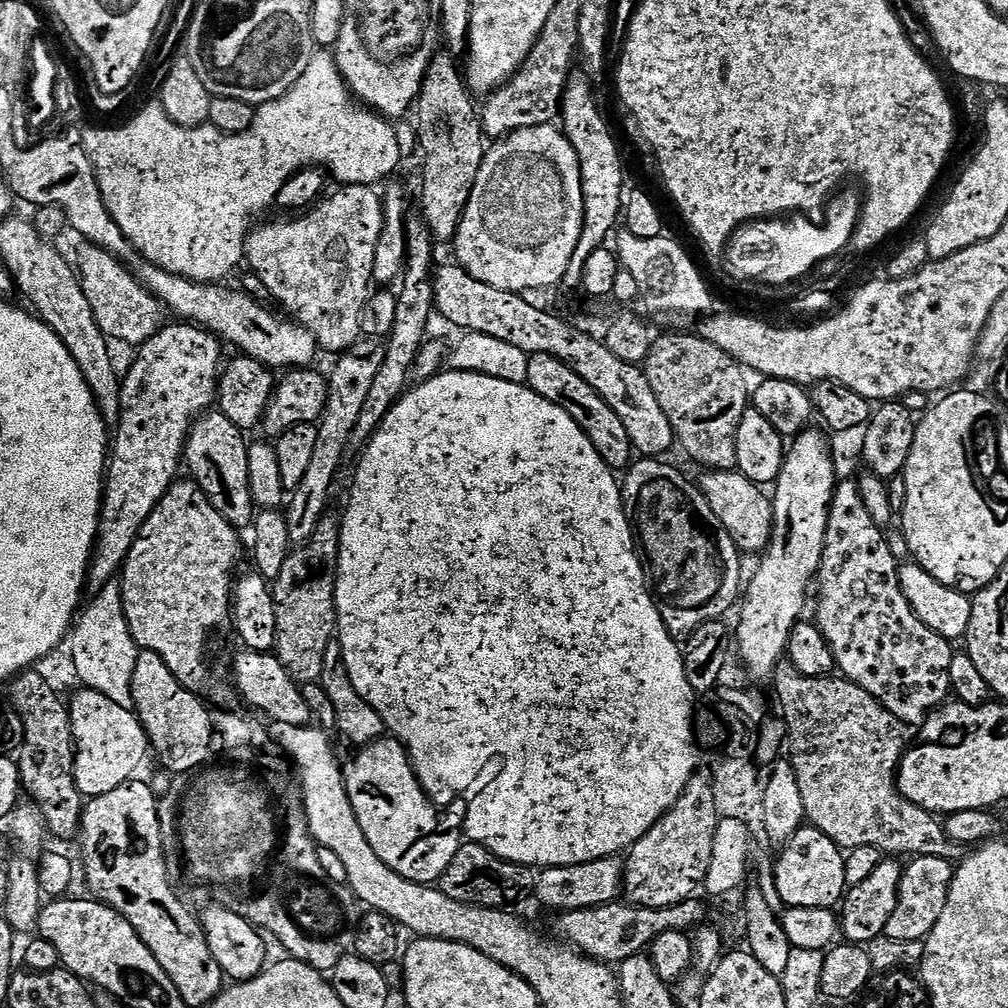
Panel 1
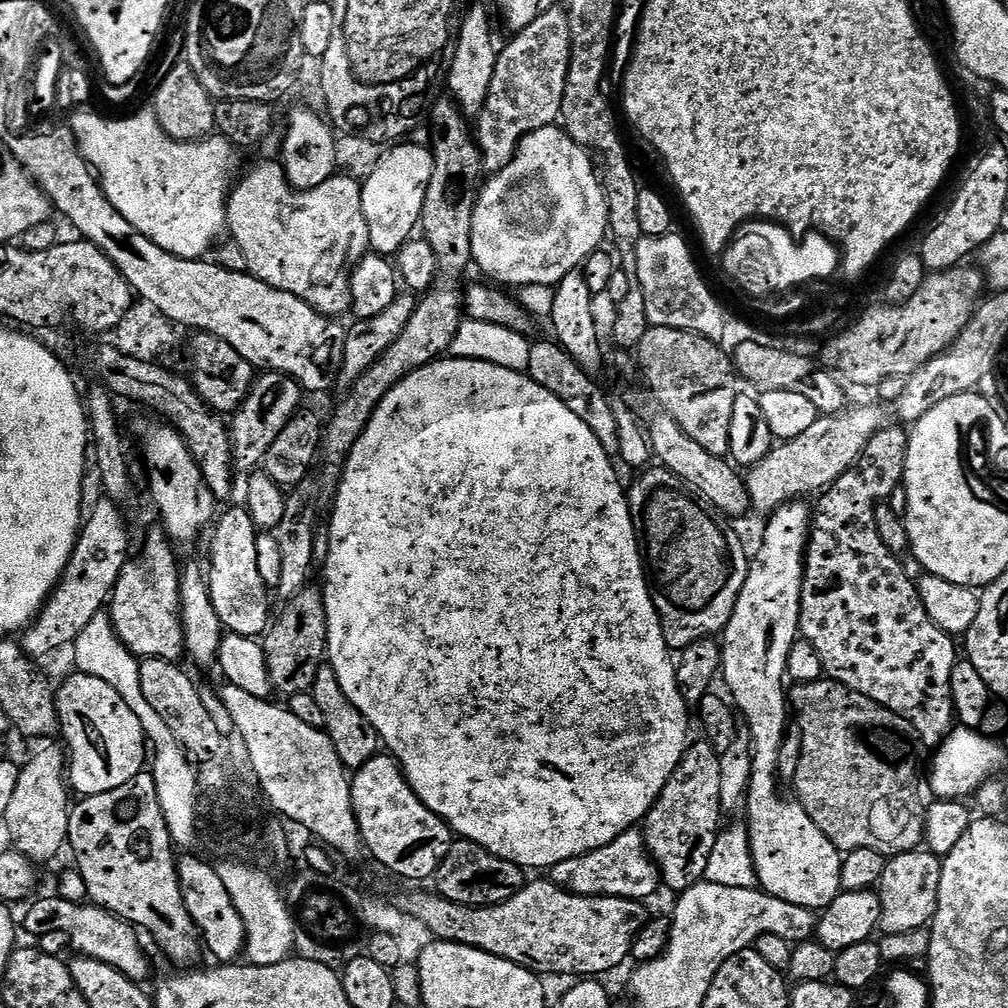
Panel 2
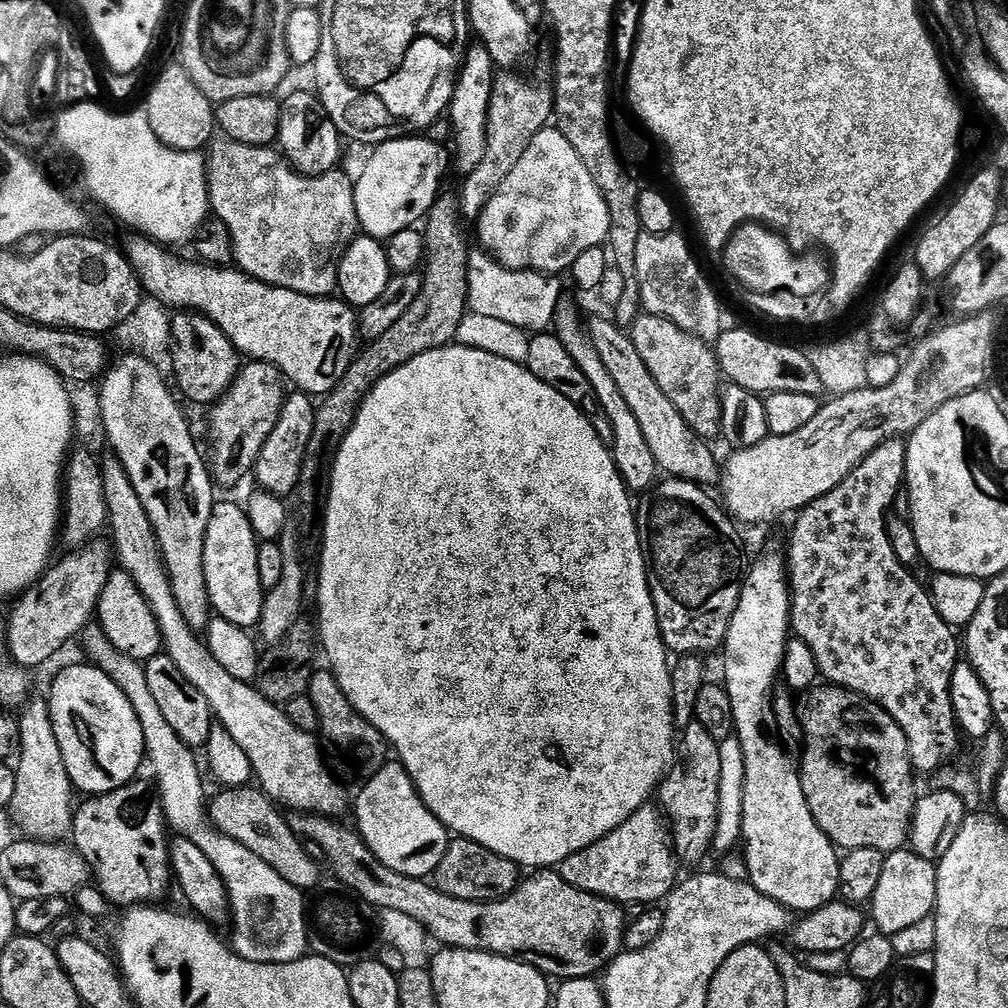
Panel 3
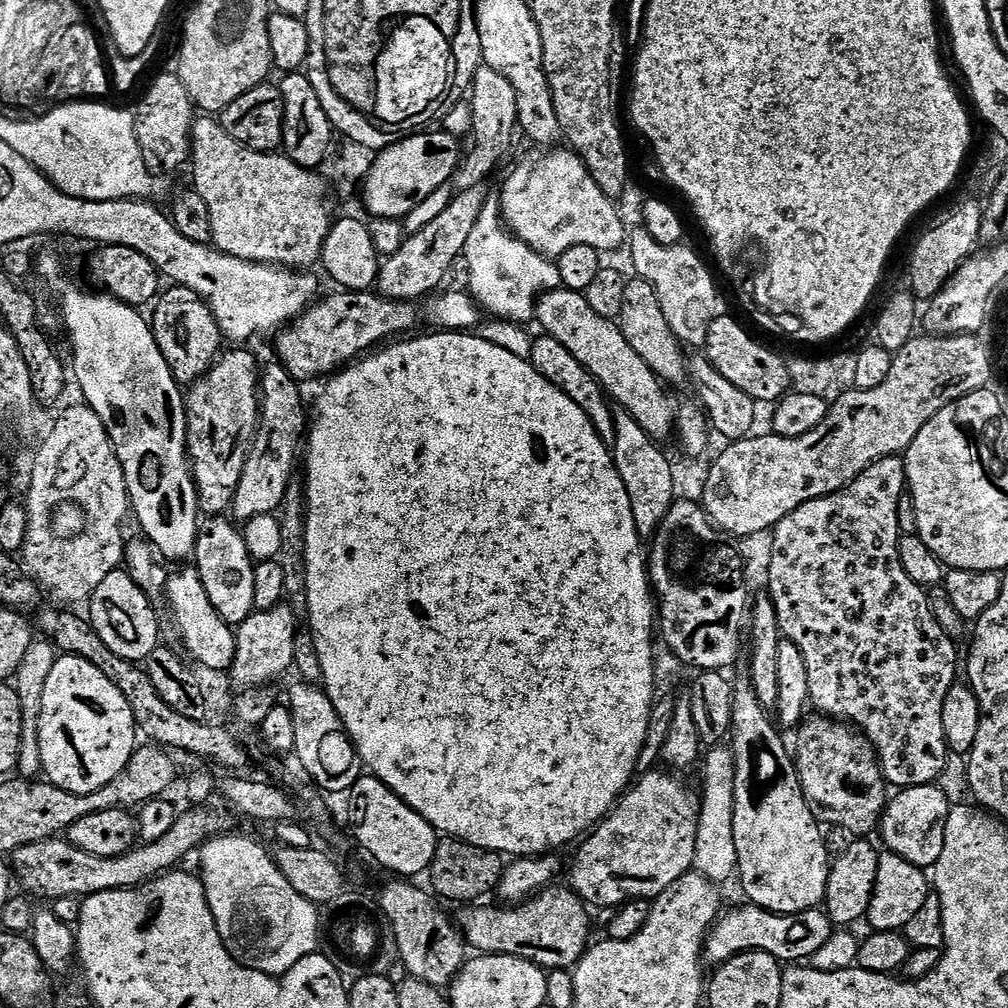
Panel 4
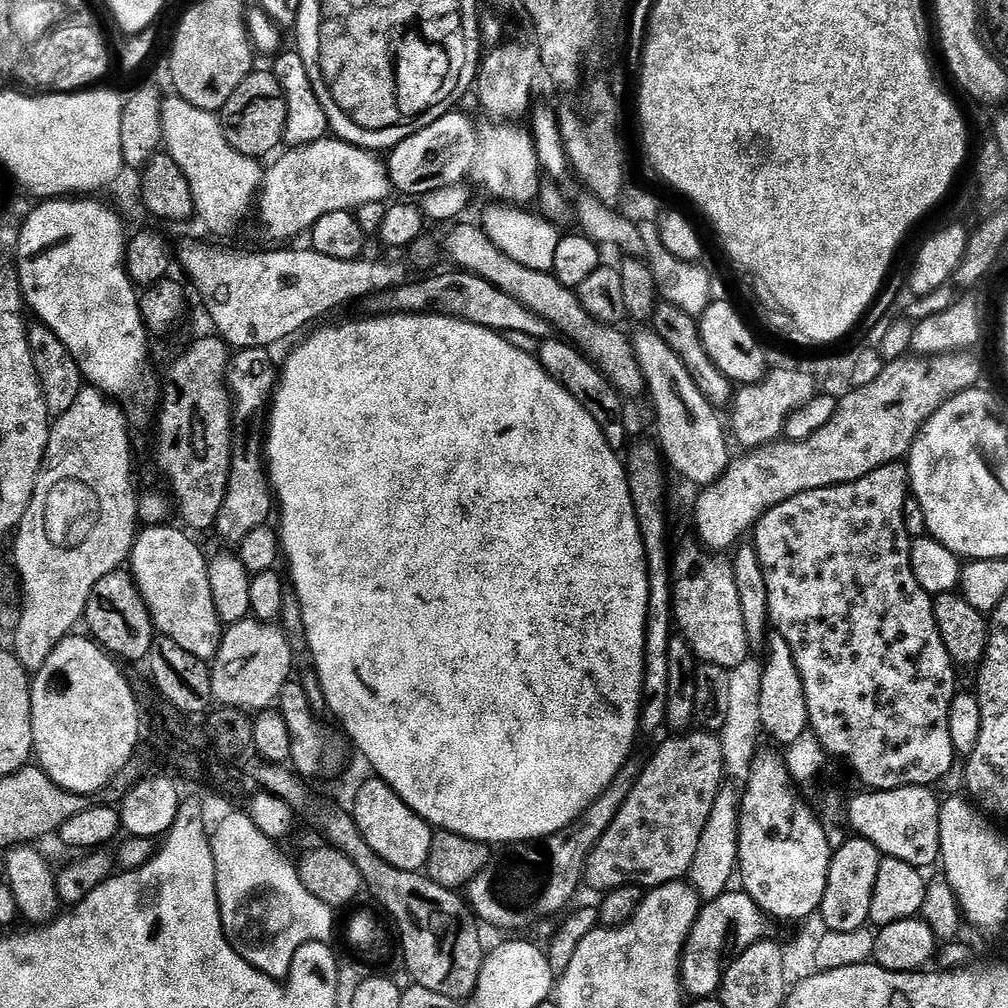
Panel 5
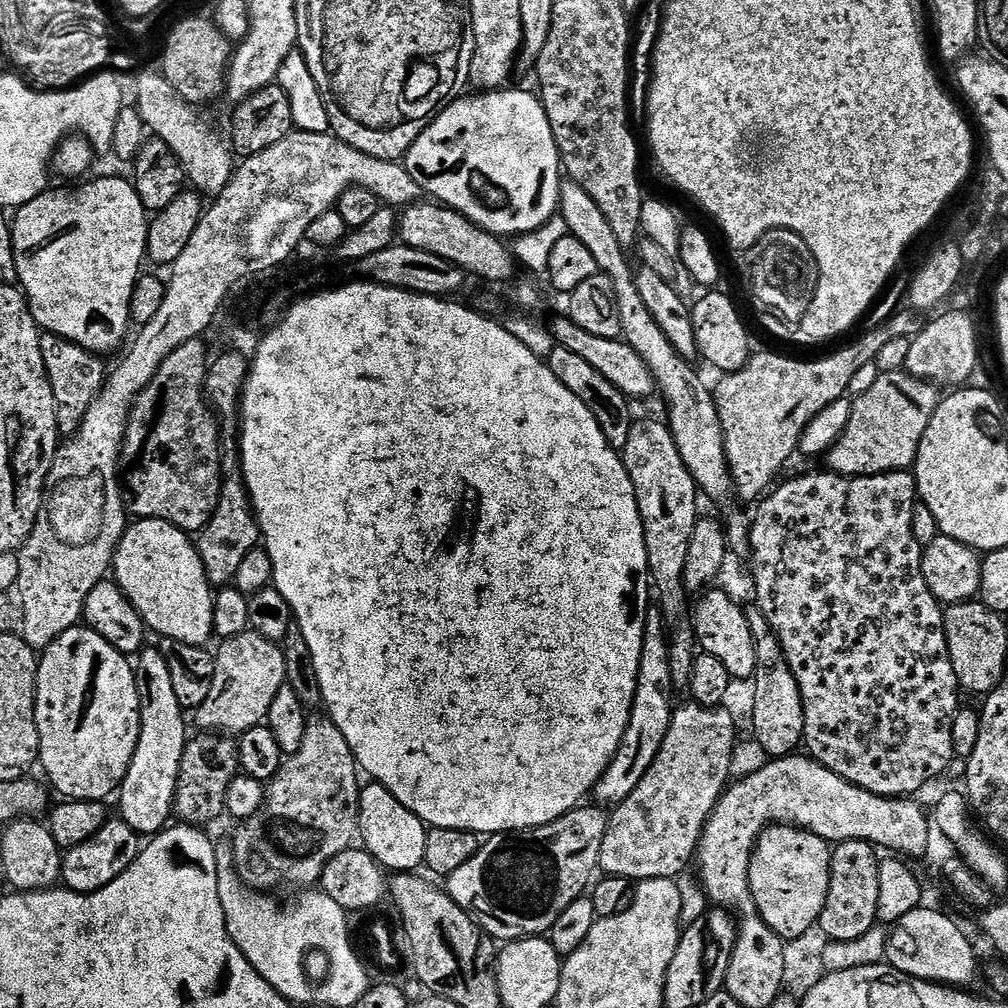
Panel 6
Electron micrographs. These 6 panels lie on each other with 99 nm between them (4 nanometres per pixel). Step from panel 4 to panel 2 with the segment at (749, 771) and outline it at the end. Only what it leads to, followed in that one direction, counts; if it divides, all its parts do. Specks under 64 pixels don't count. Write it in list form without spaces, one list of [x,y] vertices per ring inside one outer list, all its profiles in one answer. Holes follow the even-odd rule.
[[[803,499],[791,500],[781,508],[775,508],[764,524],[765,537],[762,548],[756,557],[750,560],[746,582],[738,594],[734,614],[722,633],[722,684],[728,687],[731,703],[735,711],[748,723],[752,739],[752,777],[746,793],[748,818],[746,825],[749,832],[750,850],[756,867],[759,887],[769,892],[774,898],[794,902],[794,906],[806,906],[813,910],[827,908],[834,898],[840,895],[840,861],[842,853],[835,848],[814,826],[810,814],[795,798],[783,800],[776,793],[778,785],[779,752],[783,746],[786,725],[790,720],[790,704],[786,699],[786,673],[790,646],[798,639],[800,630],[800,595],[804,581],[804,554],[808,547],[808,534],[812,523],[813,509],[807,508]]]

